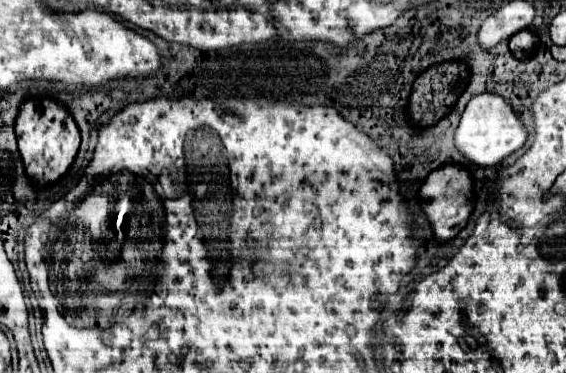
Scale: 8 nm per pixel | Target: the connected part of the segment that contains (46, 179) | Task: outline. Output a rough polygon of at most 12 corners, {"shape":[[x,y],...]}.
{"shape":[[26,101],[16,119],[24,169],[40,187],[66,175],[80,131],[64,105]]}

